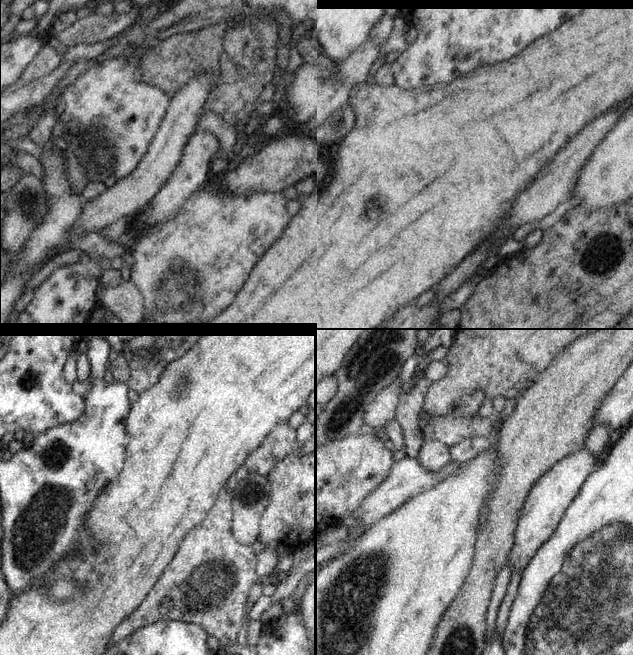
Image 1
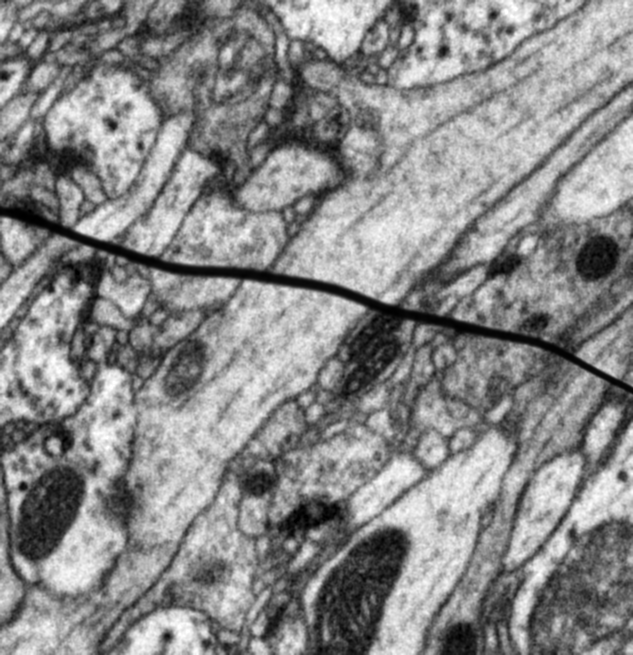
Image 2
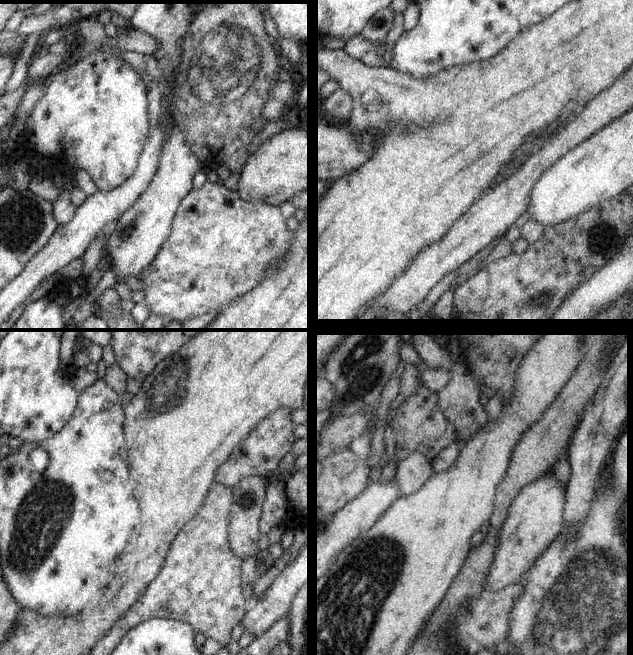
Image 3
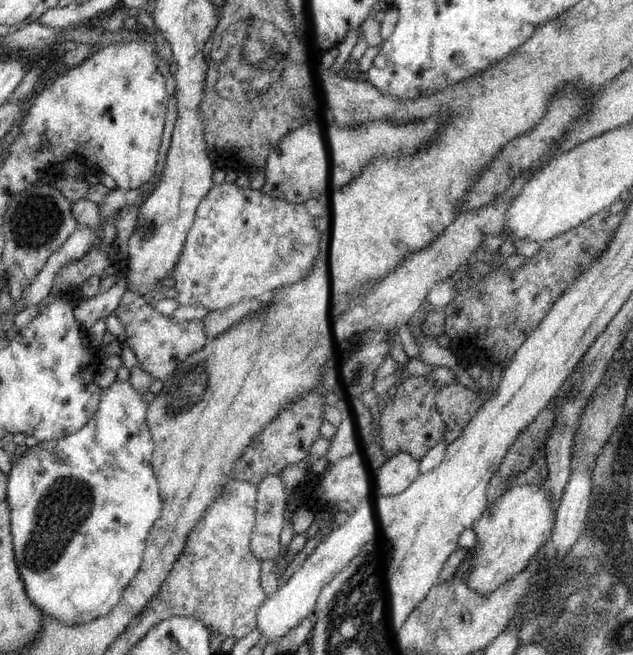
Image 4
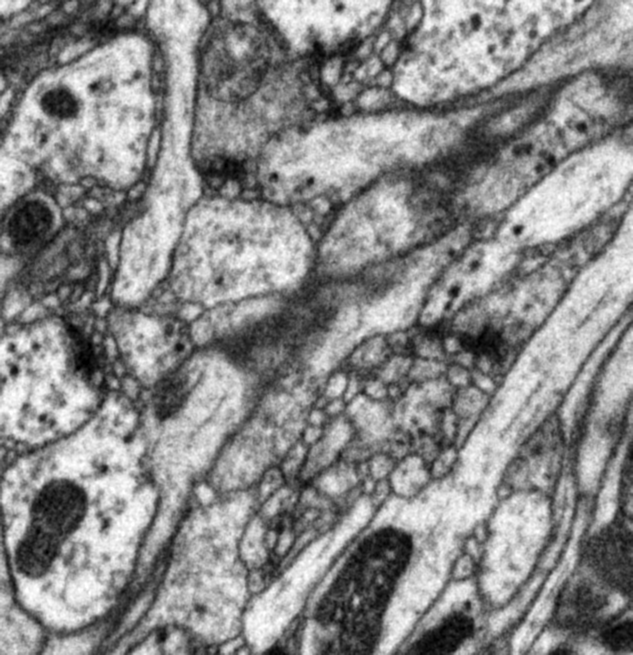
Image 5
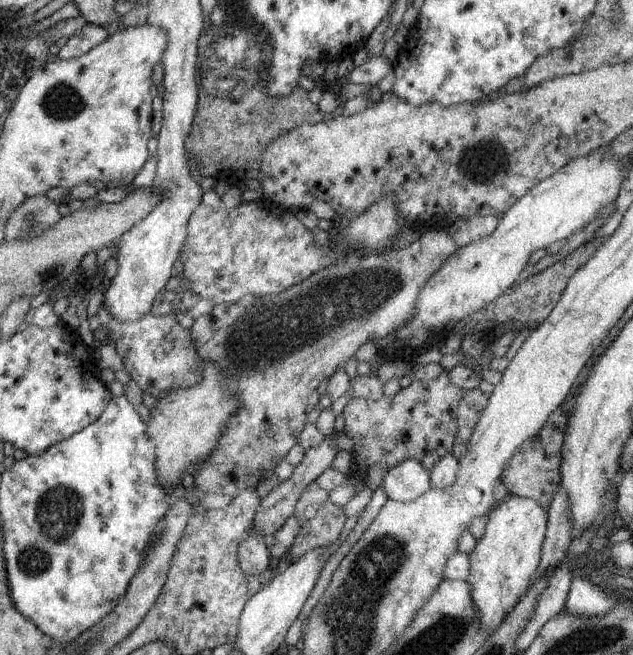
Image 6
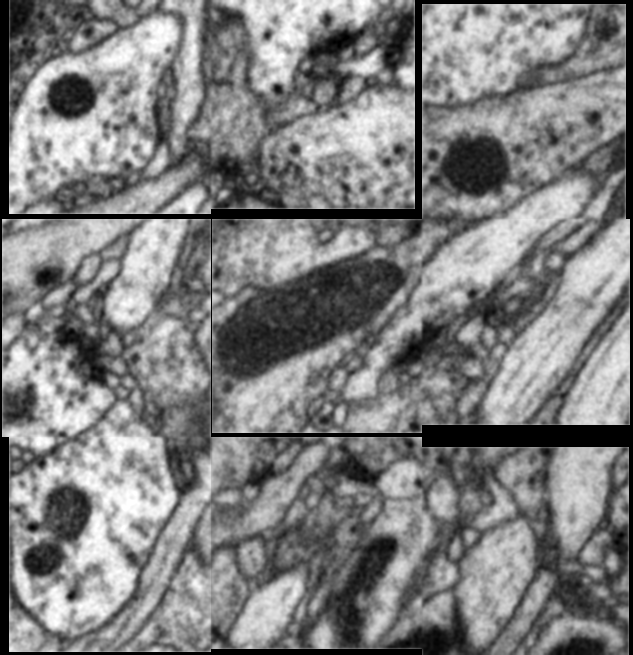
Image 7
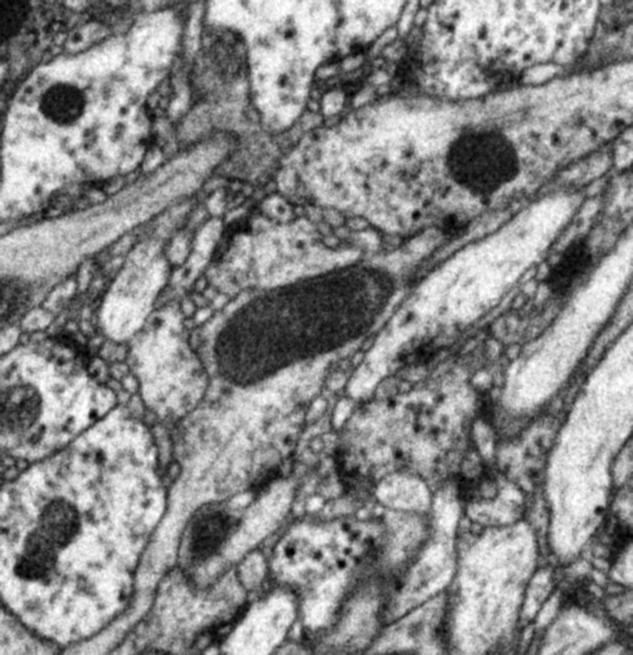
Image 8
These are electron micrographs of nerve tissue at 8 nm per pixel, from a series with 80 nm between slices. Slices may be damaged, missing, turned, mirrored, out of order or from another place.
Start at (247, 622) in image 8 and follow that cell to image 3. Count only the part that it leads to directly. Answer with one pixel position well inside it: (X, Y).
(360, 516)

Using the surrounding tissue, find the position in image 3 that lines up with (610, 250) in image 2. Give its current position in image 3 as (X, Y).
(615, 230)

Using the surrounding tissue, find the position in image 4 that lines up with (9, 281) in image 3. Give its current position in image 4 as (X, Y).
(26, 277)

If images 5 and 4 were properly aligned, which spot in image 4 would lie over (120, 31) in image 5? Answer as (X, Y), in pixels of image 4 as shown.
(131, 30)

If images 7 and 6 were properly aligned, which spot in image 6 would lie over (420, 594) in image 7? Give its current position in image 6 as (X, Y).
(420, 600)

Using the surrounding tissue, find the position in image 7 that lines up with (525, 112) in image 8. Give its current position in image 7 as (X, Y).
(517, 116)

